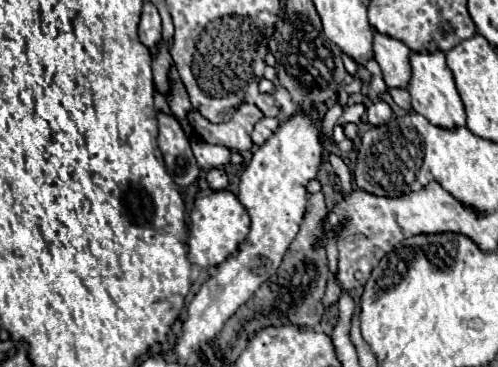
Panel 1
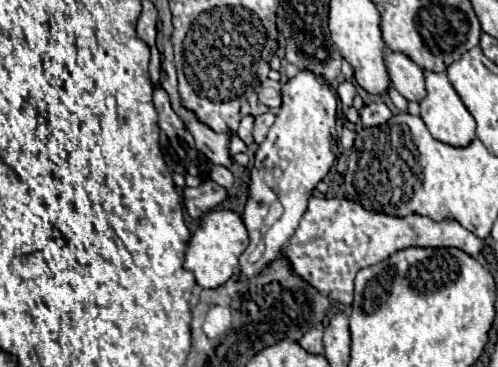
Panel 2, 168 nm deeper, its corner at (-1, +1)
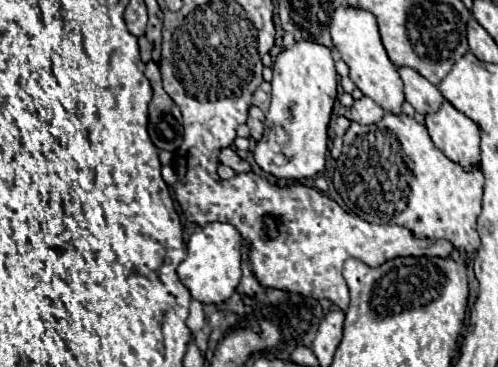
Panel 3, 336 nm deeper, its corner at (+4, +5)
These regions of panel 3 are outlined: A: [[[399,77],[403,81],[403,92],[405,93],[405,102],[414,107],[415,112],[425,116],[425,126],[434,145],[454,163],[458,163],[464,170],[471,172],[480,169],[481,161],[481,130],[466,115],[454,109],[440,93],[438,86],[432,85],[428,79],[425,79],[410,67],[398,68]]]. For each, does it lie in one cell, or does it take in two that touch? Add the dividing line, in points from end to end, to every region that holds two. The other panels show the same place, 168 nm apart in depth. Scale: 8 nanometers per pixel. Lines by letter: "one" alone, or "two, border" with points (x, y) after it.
A: two, border (445, 100), (432, 113), (428, 113), (425, 116)

